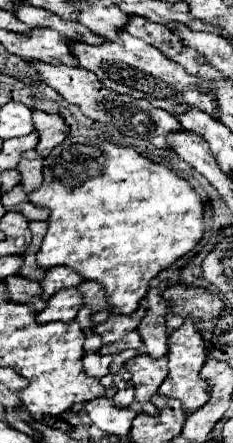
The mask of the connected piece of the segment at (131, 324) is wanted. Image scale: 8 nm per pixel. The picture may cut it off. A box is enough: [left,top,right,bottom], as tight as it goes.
[95,303,145,343]

